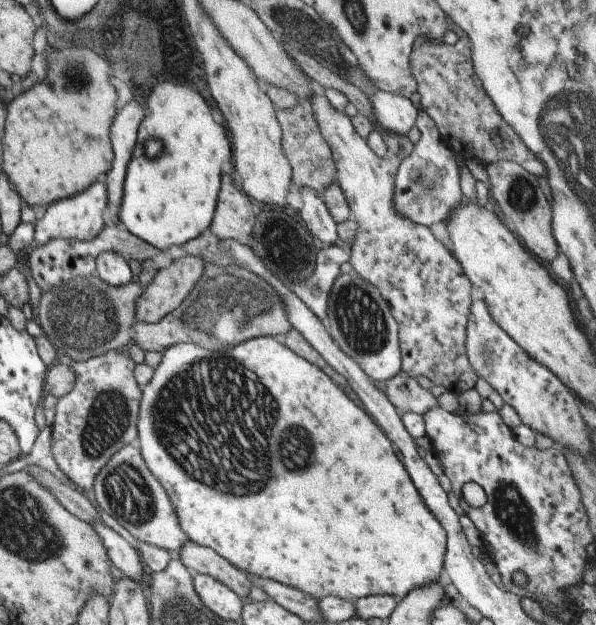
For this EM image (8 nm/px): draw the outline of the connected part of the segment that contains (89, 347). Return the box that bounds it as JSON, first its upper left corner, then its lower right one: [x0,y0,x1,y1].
[33,274,142,361]

